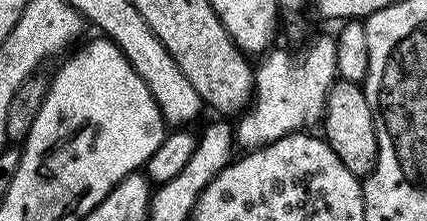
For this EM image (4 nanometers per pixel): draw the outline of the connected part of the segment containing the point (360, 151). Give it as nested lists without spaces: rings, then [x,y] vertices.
[[[336,80],[327,94],[325,112],[321,118],[322,136],[333,147],[337,159],[353,171],[353,175],[366,179],[375,169],[379,154],[379,135],[375,124],[375,113],[369,107],[369,99],[363,93],[362,84],[354,81]]]

